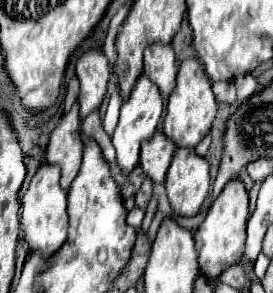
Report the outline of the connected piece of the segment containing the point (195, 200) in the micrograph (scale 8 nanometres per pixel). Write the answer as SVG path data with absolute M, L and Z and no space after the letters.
M176 149L166 175L166 191L174 213L182 217L198 215L210 191L208 161L198 157L194 151Z

